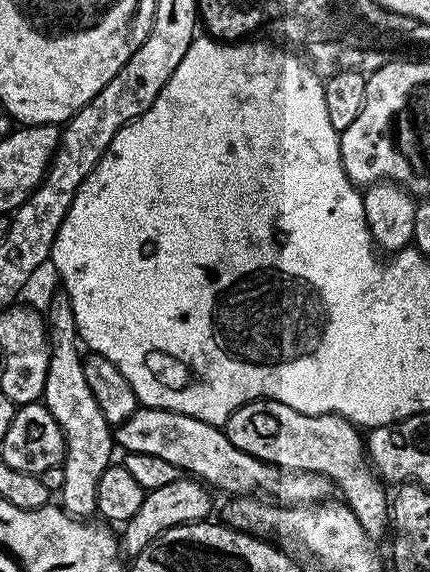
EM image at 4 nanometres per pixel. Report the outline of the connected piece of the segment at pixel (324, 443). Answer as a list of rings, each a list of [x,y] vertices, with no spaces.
[[[261,399],[248,401],[236,408],[230,415],[226,432],[234,447],[246,451],[246,455],[254,455],[265,465],[276,465],[280,469],[291,469],[298,473],[321,473],[332,482],[338,493],[344,496],[341,497],[343,504],[350,507],[369,538],[377,539],[376,537],[382,536],[383,533],[385,536],[390,525],[390,497],[389,494],[384,494],[385,482],[374,472],[366,456],[366,441],[361,430],[351,421],[339,417],[336,413],[302,415],[302,411],[286,407],[286,403]]]

